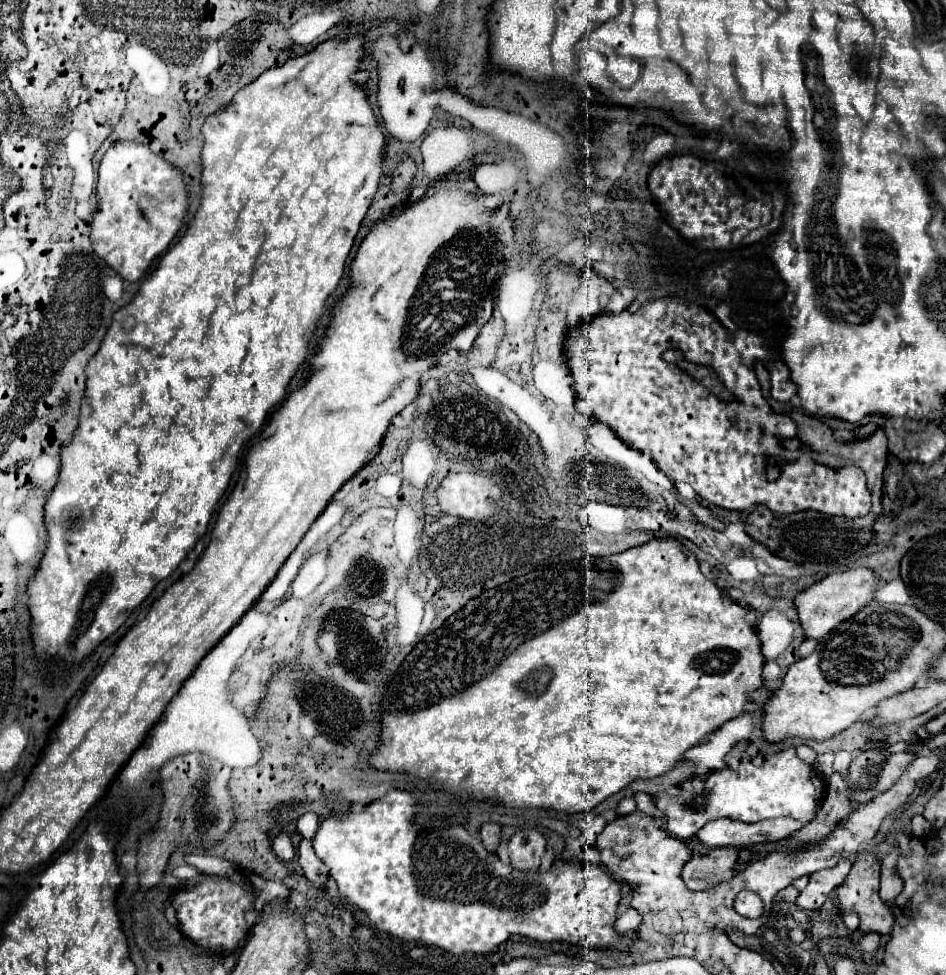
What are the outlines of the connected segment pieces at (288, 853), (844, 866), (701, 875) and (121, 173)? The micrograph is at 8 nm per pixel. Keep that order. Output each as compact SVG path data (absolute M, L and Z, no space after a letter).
M278 834L278 836L274 836L274 838L272 838L272 848L274 848L274 852L276 852L276 856L278 856L280 860L290 862L290 860L296 856L296 850L294 850L292 840L290 840L288 834Z
M844 856L844 858L840 858L840 862L834 868L814 872L810 876L808 886L800 892L800 896L796 898L794 904L798 908L802 908L802 910L820 908L826 902L830 890L844 882L844 878L848 876L850 868L852 868L852 856Z
M732 846L714 848L709 854L694 855L682 870L682 880L690 890L704 890L708 884L728 880L734 872L738 850Z
M118 142L116 146L108 148L108 152L100 162L96 198L98 198L98 208L90 224L92 248L124 280L136 282L148 270L152 260L170 246L170 242L174 240L176 232L182 226L182 220L188 208L188 194L186 194L186 184L182 180L182 174L174 166L170 166L164 158L156 156L144 144Z

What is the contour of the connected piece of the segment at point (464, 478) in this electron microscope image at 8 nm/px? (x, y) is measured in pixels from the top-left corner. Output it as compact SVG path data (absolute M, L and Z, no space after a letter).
M452 474L440 482L440 488L436 490L436 498L440 504L440 510L446 514L458 514L462 520L488 520L498 508L500 508L500 488L478 474Z

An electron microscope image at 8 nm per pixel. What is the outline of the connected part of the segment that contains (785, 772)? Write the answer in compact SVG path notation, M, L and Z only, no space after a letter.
M794 748L776 752L764 760L762 766L754 766L750 762L742 762L736 772L724 768L720 772L712 772L706 780L690 778L684 786L680 786L680 796L672 798L666 792L656 798L656 808L666 818L666 830L686 840L694 836L706 822L718 818L730 818L738 822L758 822L766 818L792 816L800 818L800 822L810 822L816 818L816 802L820 802L824 794L824 778L822 774L802 762L796 756Z

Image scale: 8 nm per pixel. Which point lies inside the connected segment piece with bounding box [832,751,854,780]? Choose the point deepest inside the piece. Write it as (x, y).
(842, 763)

